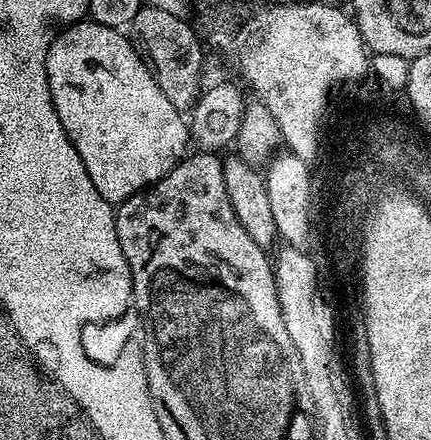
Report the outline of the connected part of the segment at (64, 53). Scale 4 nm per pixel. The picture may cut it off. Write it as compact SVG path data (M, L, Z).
M84 18L66 25L60 32L63 33L60 36L58 33L52 39L47 51L47 77L49 78L51 101L57 110L57 118L61 118L61 126L65 126L65 134L69 134L69 142L73 142L77 154L81 154L81 162L85 162L85 170L89 170L89 178L93 178L93 186L97 186L97 194L101 194L101 198L105 198L112 206L118 206L128 200L130 196L136 196L138 192L165 178L169 174L169 170L177 167L180 160L188 155L189 124L184 113L179 112L177 106L173 106L173 102L169 102L169 98L165 98L165 94L161 94L161 86L157 86L155 75L148 68L147 61L139 55L139 49L120 29L98 24L92 18Z

